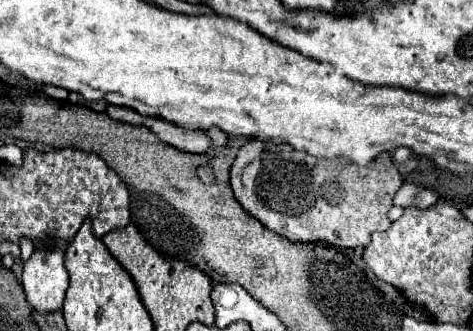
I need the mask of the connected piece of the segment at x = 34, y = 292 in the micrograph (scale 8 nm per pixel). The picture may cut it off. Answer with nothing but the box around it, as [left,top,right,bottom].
[23,251,69,315]

